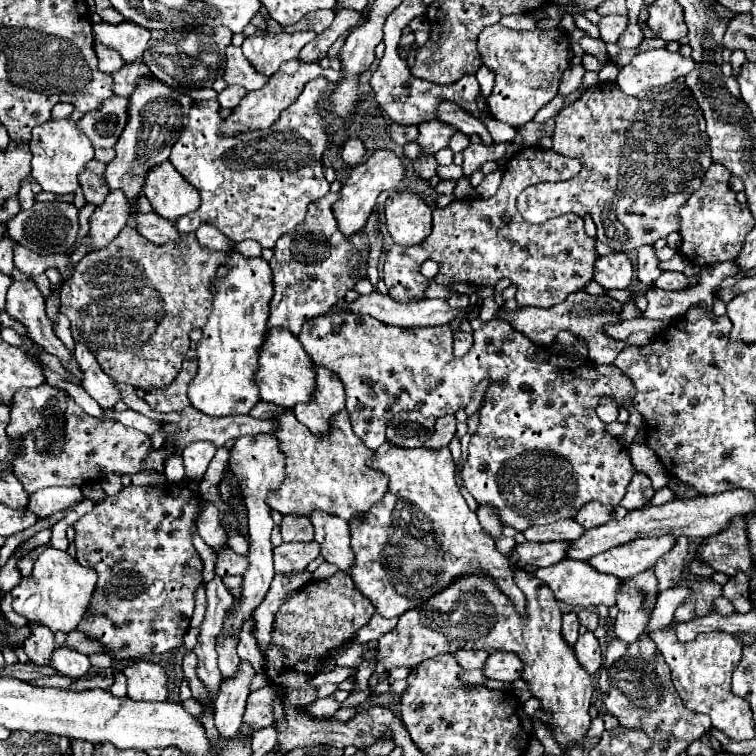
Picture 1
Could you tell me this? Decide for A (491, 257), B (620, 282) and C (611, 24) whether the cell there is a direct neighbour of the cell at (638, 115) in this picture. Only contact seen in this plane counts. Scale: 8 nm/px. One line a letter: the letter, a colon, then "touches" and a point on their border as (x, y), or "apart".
A: touches (551, 181)
B: touches (621, 252)
C: apart

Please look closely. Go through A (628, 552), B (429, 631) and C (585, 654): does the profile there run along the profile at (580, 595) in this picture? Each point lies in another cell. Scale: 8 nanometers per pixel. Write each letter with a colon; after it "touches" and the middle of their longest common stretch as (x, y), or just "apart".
A: touches (602, 572)
B: touches (544, 584)
C: apart

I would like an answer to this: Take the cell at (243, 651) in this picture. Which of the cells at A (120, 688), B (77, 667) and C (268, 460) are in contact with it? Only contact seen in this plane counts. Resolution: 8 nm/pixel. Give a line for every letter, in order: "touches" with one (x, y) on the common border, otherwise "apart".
A: apart
B: apart
C: touches (242, 624)

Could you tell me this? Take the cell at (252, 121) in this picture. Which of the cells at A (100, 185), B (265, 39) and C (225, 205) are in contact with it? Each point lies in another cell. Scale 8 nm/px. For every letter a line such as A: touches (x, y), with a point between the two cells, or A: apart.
A: apart
B: touches (281, 65)
C: touches (272, 123)

